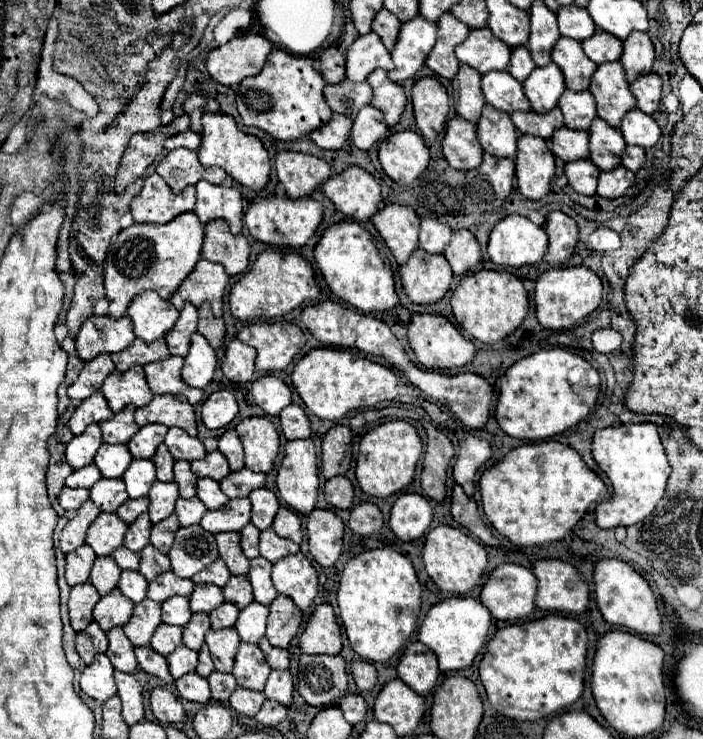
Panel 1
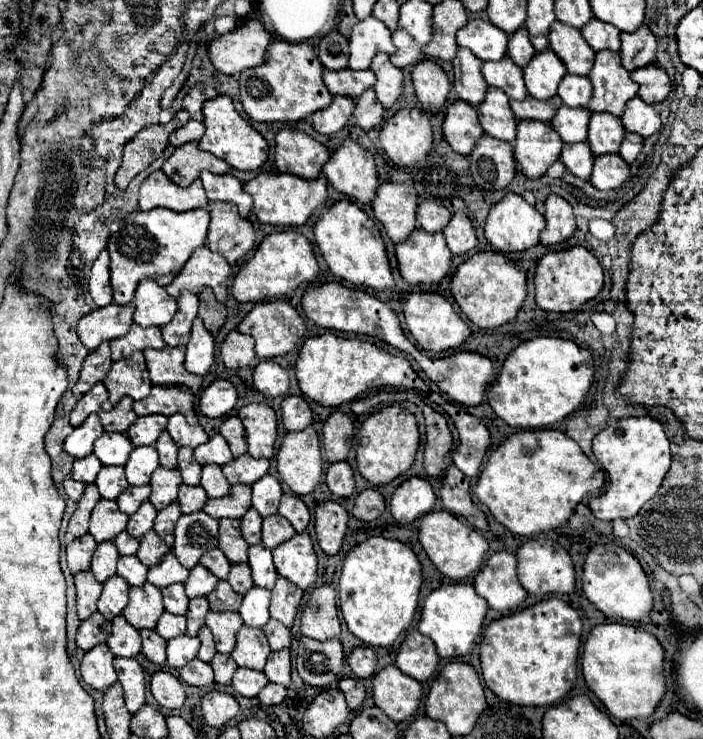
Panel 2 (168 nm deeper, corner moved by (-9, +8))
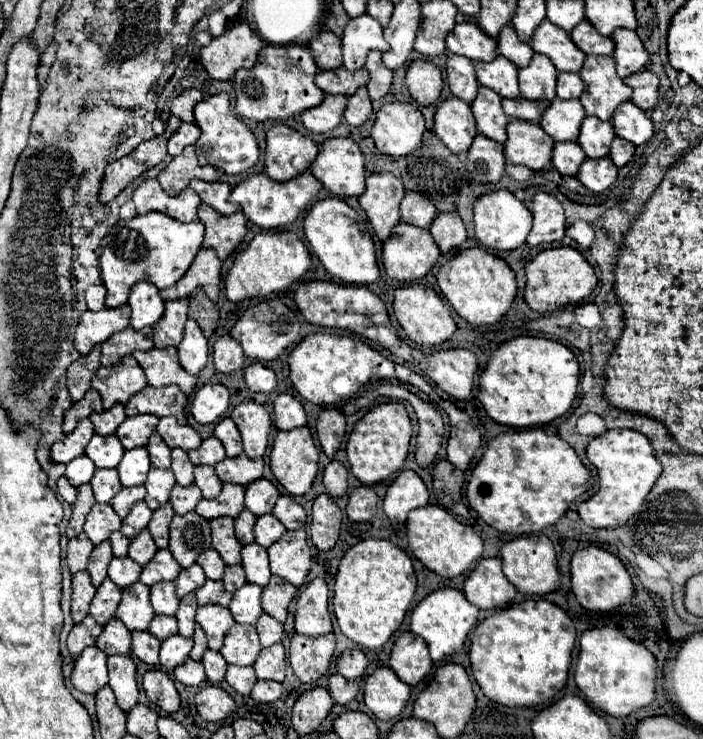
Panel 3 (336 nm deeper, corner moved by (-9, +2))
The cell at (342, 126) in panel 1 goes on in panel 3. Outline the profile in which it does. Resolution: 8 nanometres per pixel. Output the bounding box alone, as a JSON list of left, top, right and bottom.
[300,95,346,133]

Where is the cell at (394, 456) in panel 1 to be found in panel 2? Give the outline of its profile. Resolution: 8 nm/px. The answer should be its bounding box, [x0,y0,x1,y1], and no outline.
[356,407,420,485]

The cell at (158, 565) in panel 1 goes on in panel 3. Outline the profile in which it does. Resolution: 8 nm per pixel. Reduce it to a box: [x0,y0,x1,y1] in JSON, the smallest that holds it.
[128,529,158,567]

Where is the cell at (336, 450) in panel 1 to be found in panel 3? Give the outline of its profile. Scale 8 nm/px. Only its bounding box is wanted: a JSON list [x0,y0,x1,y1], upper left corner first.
[316,409,346,457]

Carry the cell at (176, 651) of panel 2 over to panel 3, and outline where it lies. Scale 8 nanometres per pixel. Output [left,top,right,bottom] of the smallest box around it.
[160,635,192,669]

